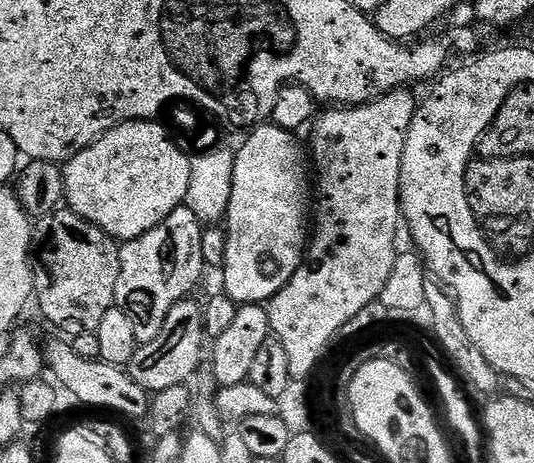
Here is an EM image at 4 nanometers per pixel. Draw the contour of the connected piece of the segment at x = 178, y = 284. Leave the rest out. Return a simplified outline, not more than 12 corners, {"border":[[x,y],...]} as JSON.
{"border":[[186,205],[120,248],[116,305],[137,344],[206,271]]}

